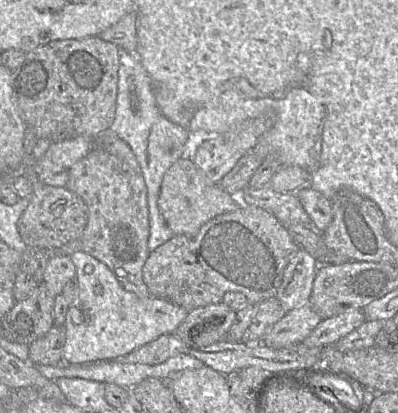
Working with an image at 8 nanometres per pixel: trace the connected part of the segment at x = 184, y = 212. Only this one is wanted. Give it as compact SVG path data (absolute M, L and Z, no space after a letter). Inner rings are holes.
M191 158L176 161L164 174L158 197L158 208L174 235L195 235L209 220L236 210L242 203L237 195L224 191L197 167Z

